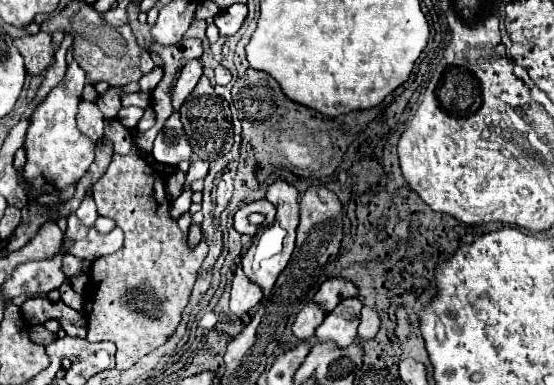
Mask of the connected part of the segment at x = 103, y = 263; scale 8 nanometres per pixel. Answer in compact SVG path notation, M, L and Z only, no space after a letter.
M188 39L175 45L149 45L149 53L157 53L165 61L165 75L151 93L151 107L155 111L155 125L133 139L129 155L113 153L113 161L105 175L93 185L93 199L99 215L111 217L125 233L125 243L119 251L99 257L91 263L89 283L83 293L87 317L87 341L113 341L117 347L117 369L133 367L143 355L161 347L177 329L181 313L189 303L189 295L197 271L207 255L207 239L203 237L195 249L189 249L187 235L177 227L169 215L171 201L165 193L165 181L159 177L143 155L151 155L153 139L173 113L171 91L179 79L181 69L203 53L201 39Z

